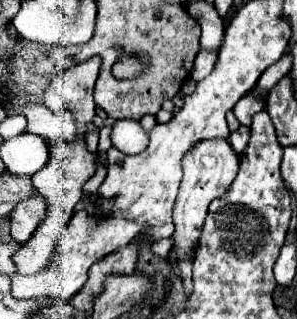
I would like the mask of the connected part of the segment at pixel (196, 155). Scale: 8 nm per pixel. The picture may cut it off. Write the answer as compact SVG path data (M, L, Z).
M225 138L223 140L205 140L203 144L197 144L191 152L187 152L187 156L183 160L183 180L181 180L179 196L177 196L175 208L173 208L175 234L173 234L173 248L165 258L167 270L175 270L183 258L189 258L189 260L195 258L195 254L199 250L203 222L209 212L209 204L227 190L227 186L235 180L237 172L239 172L239 158Z

